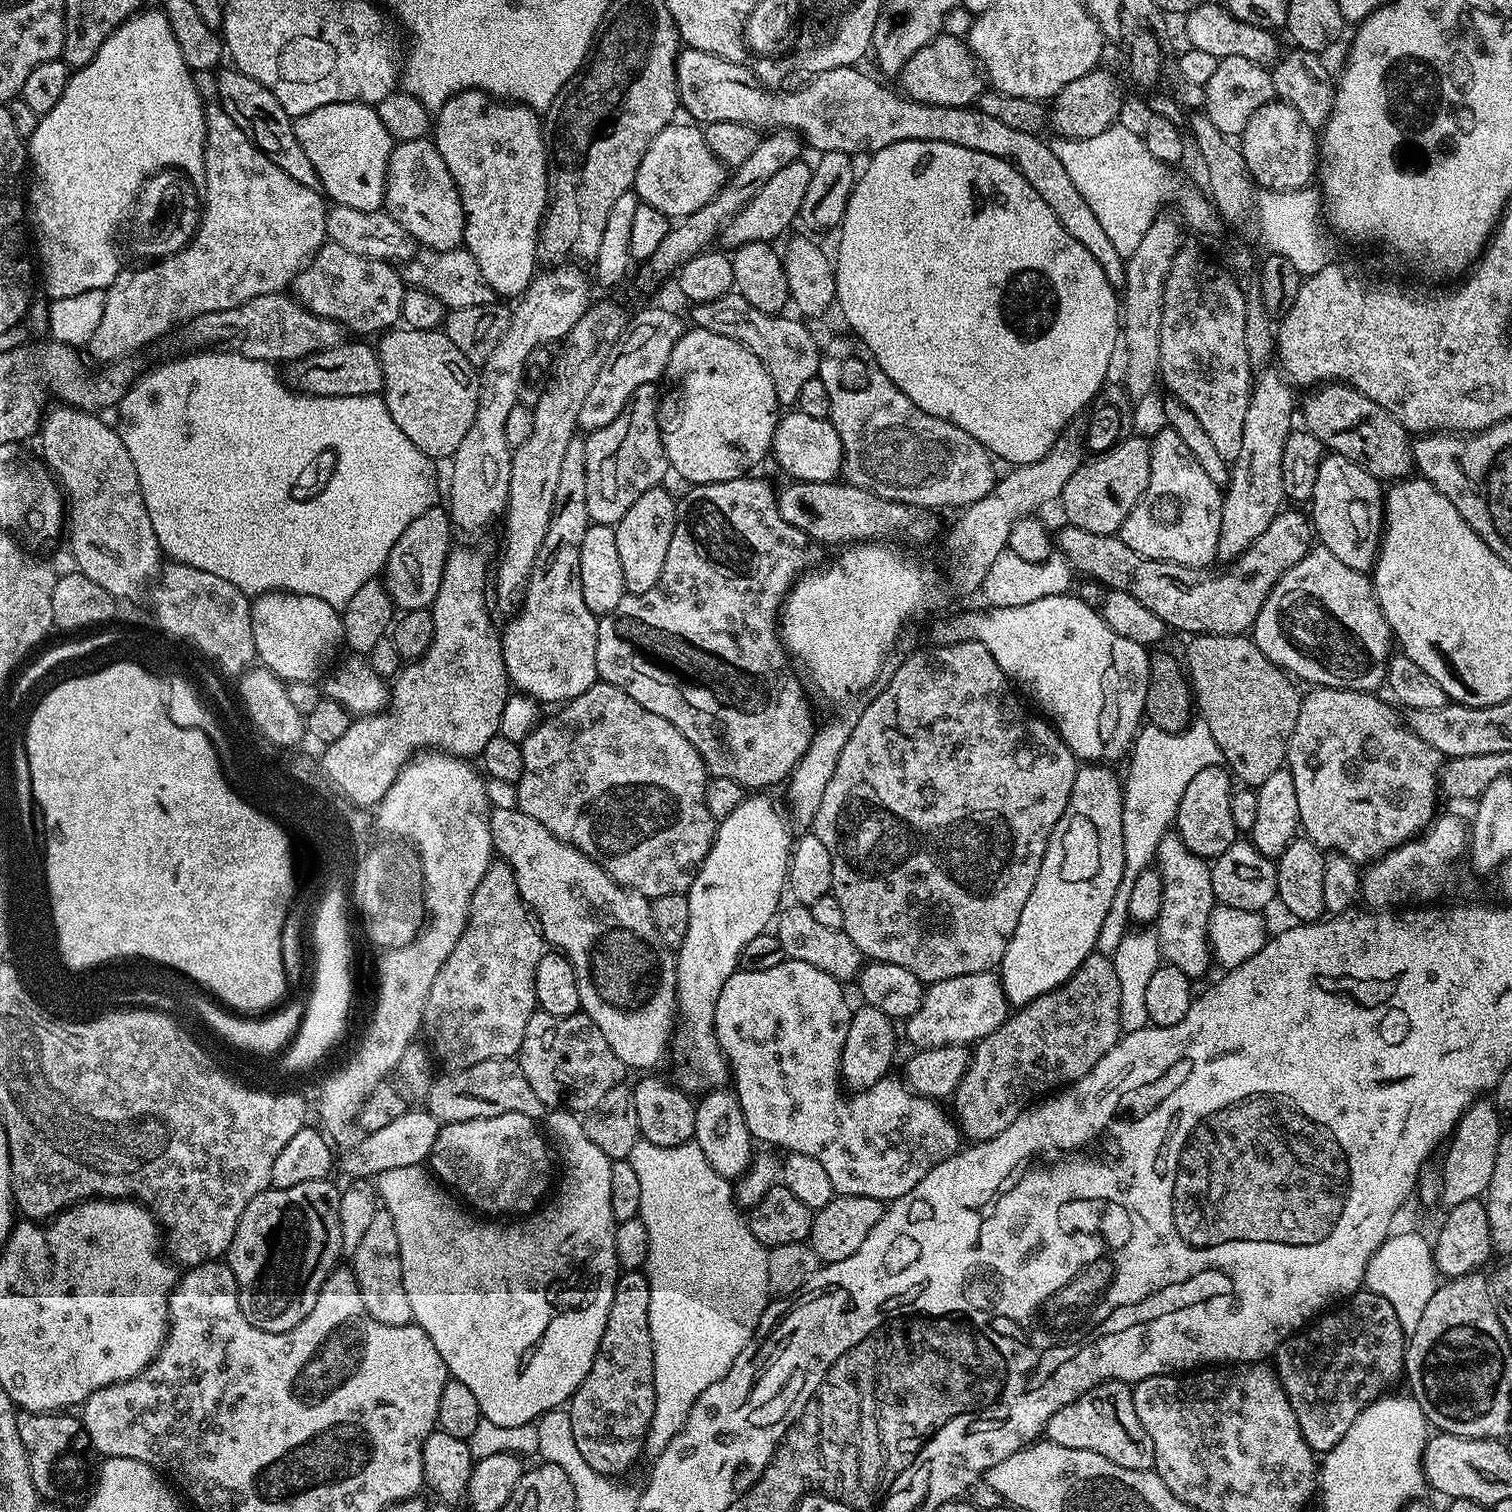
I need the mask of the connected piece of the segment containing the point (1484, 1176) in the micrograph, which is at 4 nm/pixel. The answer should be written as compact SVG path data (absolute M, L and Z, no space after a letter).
M1481 1098L1472 1107L1464 1112L1464 1117L1456 1123L1456 1131L1452 1133L1447 1141L1448 1153L1444 1156L1444 1170L1439 1171L1440 1178L1440 1199L1439 1203L1445 1209L1458 1206L1458 1202L1466 1202L1473 1198L1480 1198L1485 1195L1490 1186L1490 1174L1494 1171L1494 1154L1498 1154L1498 1138L1502 1131L1501 1113L1491 1099Z

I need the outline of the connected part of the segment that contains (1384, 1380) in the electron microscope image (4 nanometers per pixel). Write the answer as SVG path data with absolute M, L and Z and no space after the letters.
M1367 1290L1353 1293L1334 1309L1325 1311L1315 1323L1303 1334L1287 1336L1276 1347L1274 1371L1286 1390L1286 1398L1290 1398L1290 1410L1294 1410L1294 1418L1298 1418L1302 1438L1312 1447L1313 1453L1327 1454L1346 1430L1350 1430L1356 1415L1366 1405L1375 1402L1385 1390L1391 1389L1388 1387L1396 1379L1404 1376L1406 1324L1396 1315L1393 1304Z

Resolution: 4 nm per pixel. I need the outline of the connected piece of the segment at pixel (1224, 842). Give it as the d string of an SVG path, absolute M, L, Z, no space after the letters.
M1215 764L1206 766L1194 774L1194 778L1186 786L1186 794L1182 794L1182 802L1178 802L1174 821L1175 835L1194 854L1203 856L1211 862L1229 848L1238 839L1234 826L1234 817L1230 815L1230 798L1234 791L1234 777L1227 767Z

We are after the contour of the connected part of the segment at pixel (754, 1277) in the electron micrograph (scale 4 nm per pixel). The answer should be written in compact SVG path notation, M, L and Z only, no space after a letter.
M641 1140L630 1150L628 1155L630 1166L634 1166L638 1174L638 1182L642 1186L642 1206L640 1207L639 1220L646 1226L646 1234L650 1238L650 1250L648 1251L648 1263L646 1265L646 1275L650 1282L650 1338L652 1339L652 1349L654 1350L654 1414L648 1427L648 1439L644 1441L644 1452L649 1457L655 1458L659 1452L666 1450L670 1438L682 1430L694 1402L698 1402L698 1394L702 1390L707 1390L714 1386L734 1366L734 1362L740 1354L744 1352L746 1342L752 1340L756 1333L756 1328L760 1324L762 1314L768 1309L770 1303L770 1293L768 1290L768 1279L766 1278L766 1266L768 1265L768 1248L748 1228L748 1221L745 1213L739 1204L736 1203L736 1196L733 1185L710 1162L706 1162L706 1154L695 1142L689 1142L682 1146L654 1146L654 1142Z

